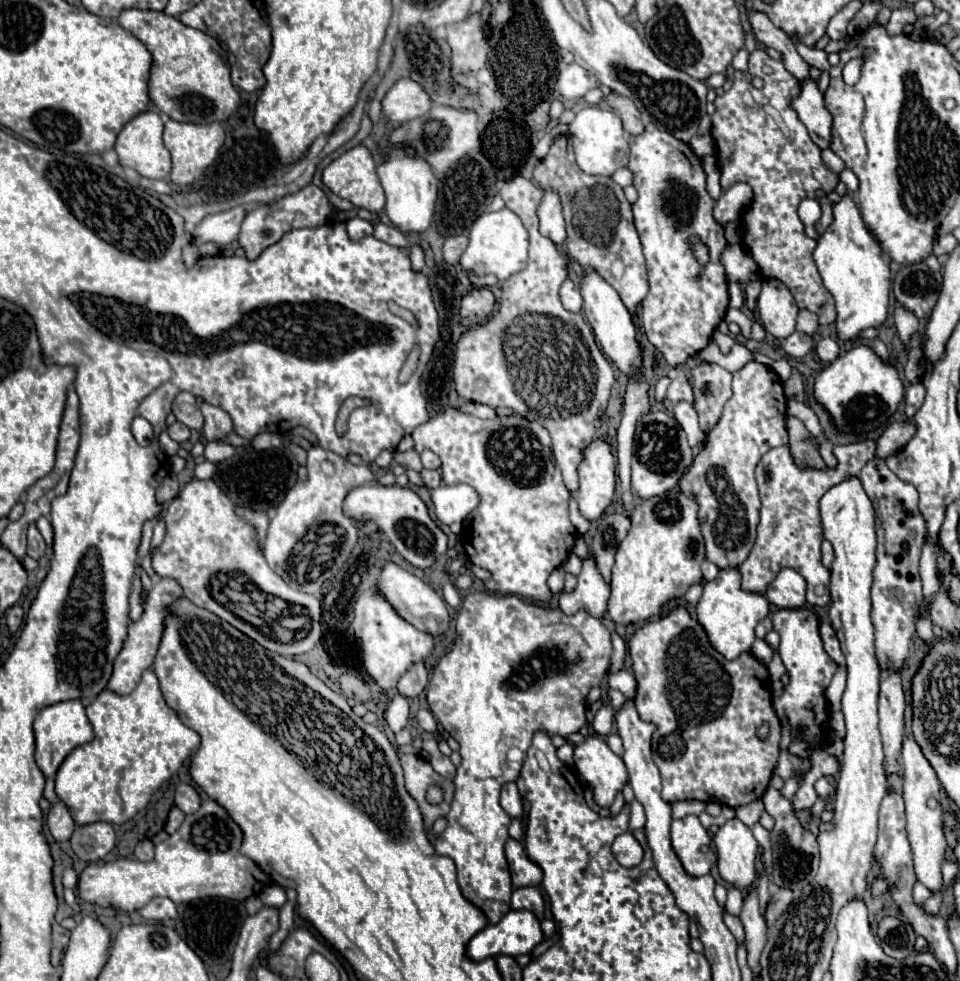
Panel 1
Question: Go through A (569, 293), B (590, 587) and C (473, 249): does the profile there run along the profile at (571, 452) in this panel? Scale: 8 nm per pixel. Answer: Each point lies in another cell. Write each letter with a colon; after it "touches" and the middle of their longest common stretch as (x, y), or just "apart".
A: touches (561, 300)
B: apart
C: touches (527, 243)

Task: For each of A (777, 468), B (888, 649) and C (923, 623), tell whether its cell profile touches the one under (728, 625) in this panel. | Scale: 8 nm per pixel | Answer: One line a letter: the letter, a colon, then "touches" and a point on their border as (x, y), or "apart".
A: touches (743, 586)
B: apart
C: apart

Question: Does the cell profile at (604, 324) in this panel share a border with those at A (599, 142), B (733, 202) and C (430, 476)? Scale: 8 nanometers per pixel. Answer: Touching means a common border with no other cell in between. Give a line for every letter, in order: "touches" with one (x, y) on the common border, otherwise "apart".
A: apart
B: apart
C: apart

